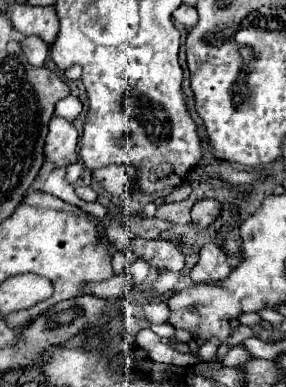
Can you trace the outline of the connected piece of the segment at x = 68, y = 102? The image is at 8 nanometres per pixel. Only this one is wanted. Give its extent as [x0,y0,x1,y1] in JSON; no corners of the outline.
[54,94,82,122]

